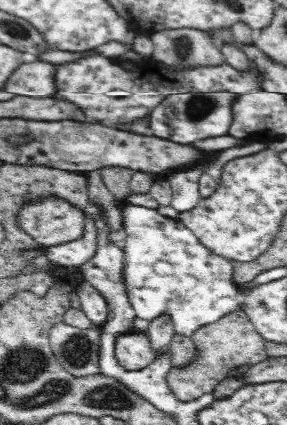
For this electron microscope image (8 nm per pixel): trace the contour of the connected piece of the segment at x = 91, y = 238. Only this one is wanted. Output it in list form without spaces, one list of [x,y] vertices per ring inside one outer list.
[[[88,211],[86,213],[84,235],[81,239],[51,246],[45,249],[46,257],[51,264],[62,267],[80,267],[87,263],[95,255],[98,243],[97,235],[94,230],[94,223],[90,220]]]

